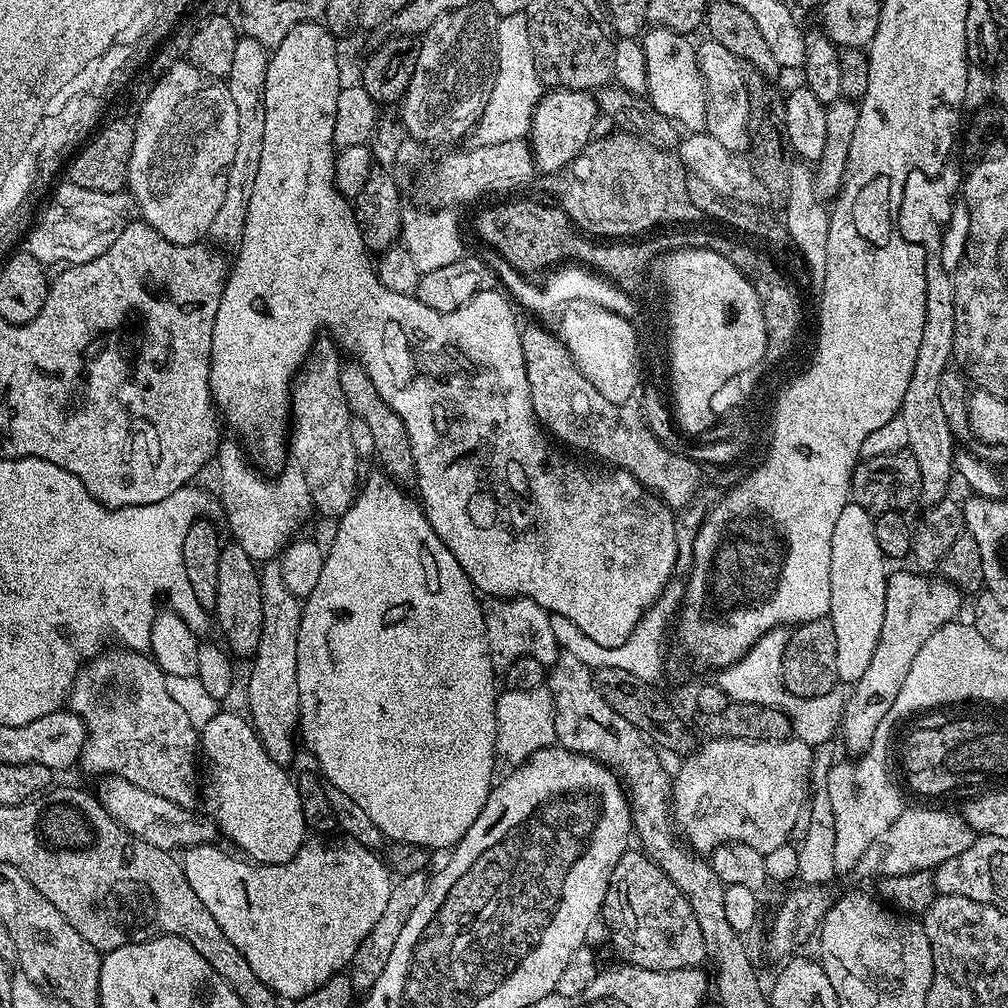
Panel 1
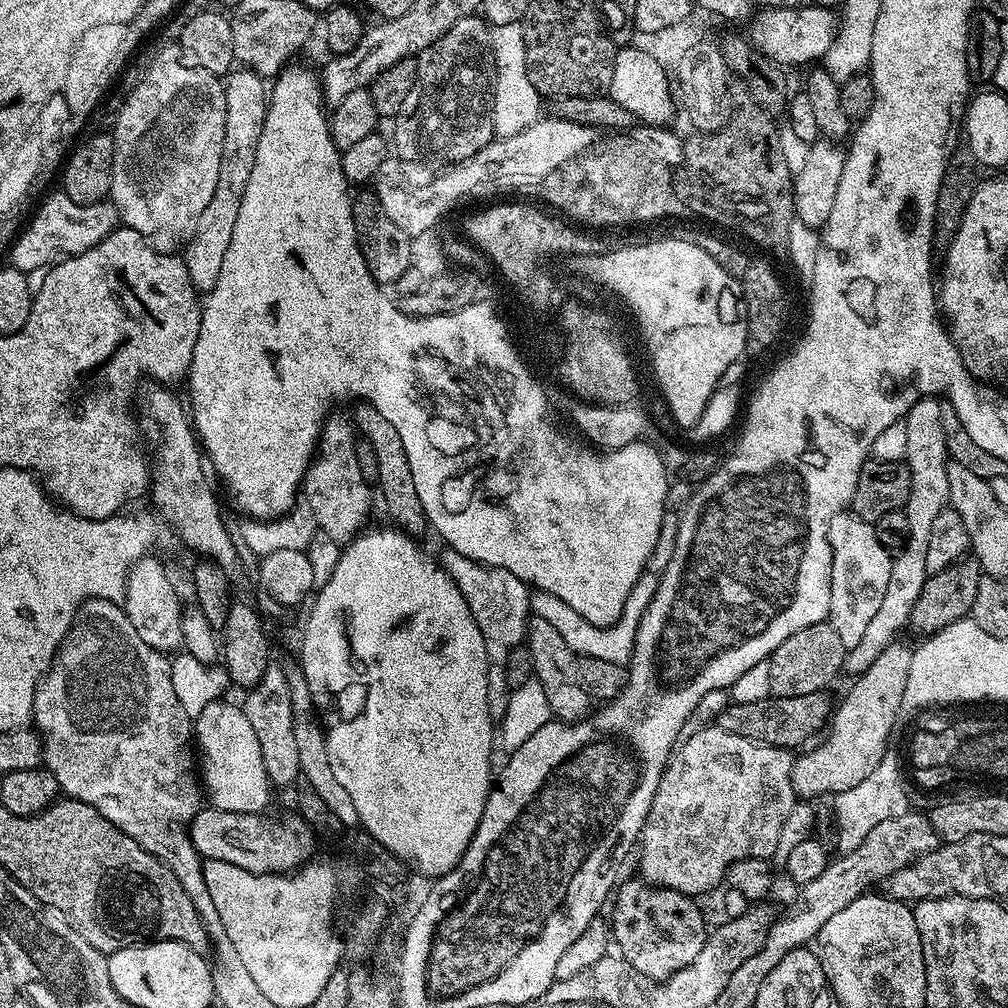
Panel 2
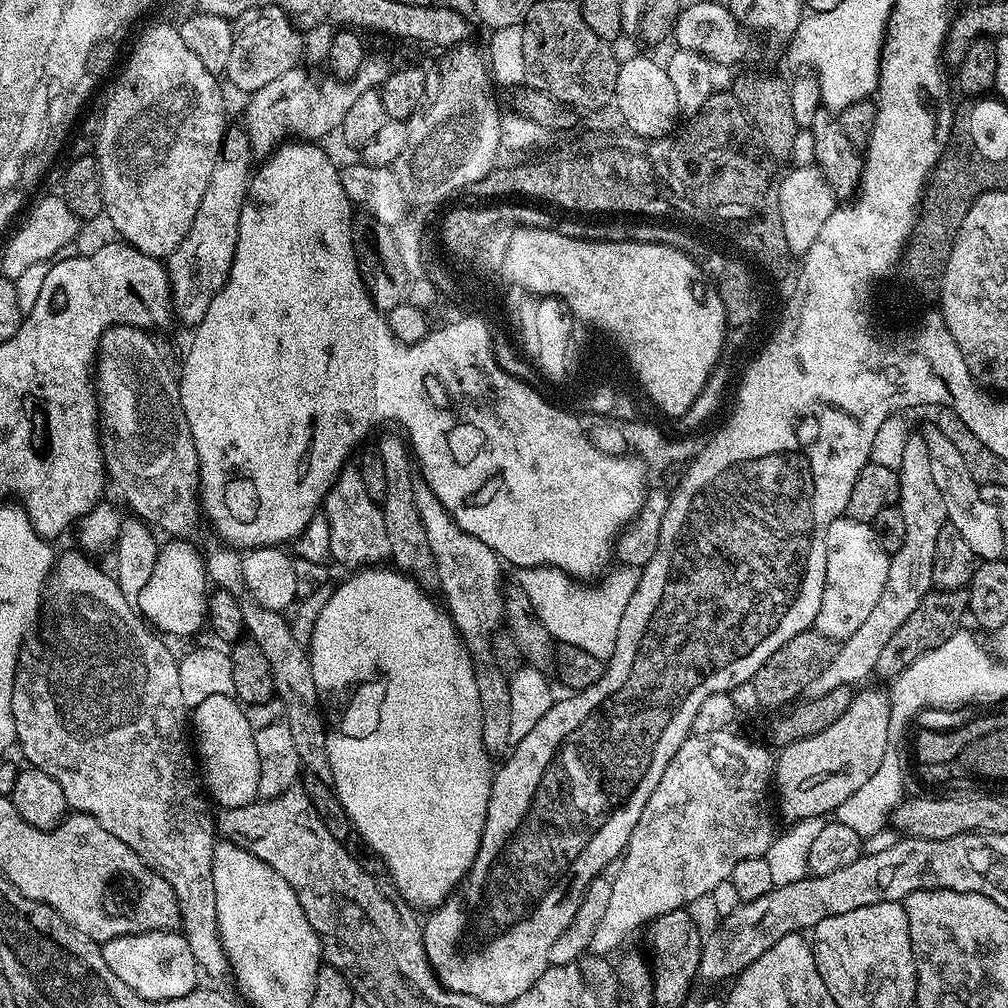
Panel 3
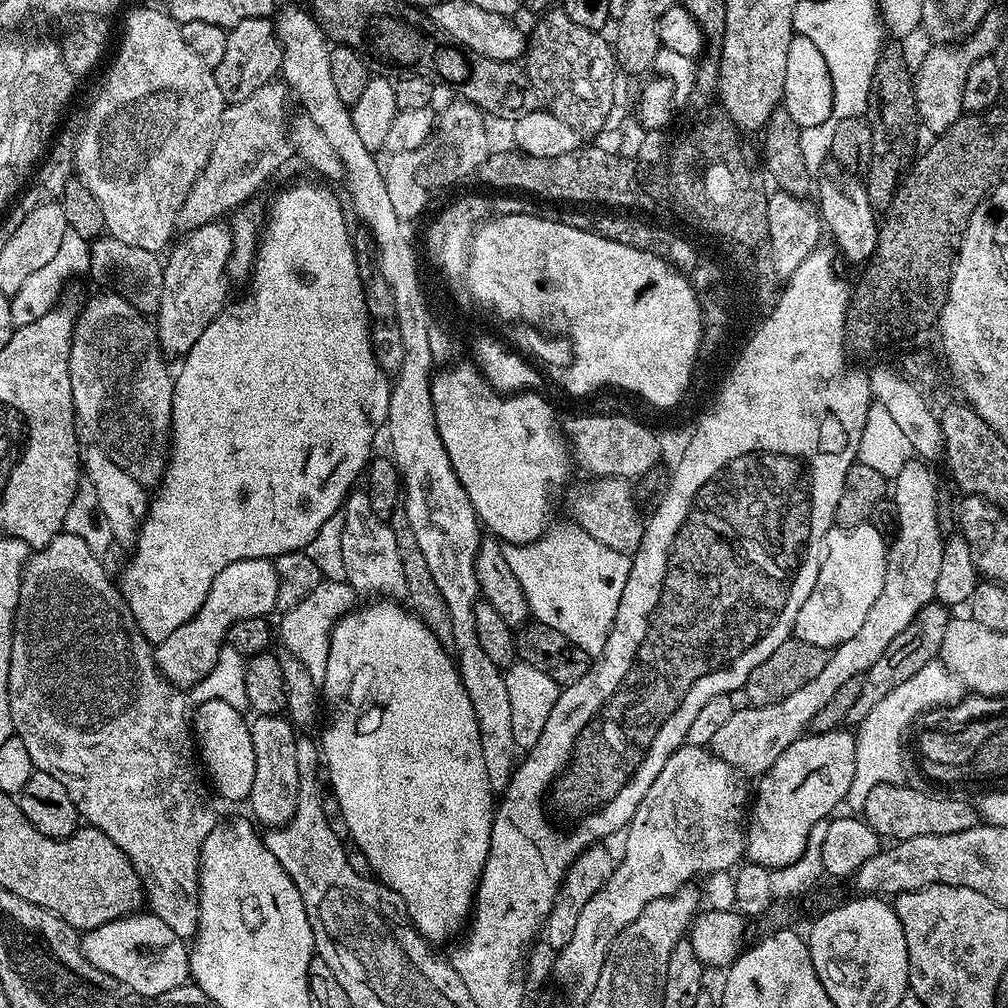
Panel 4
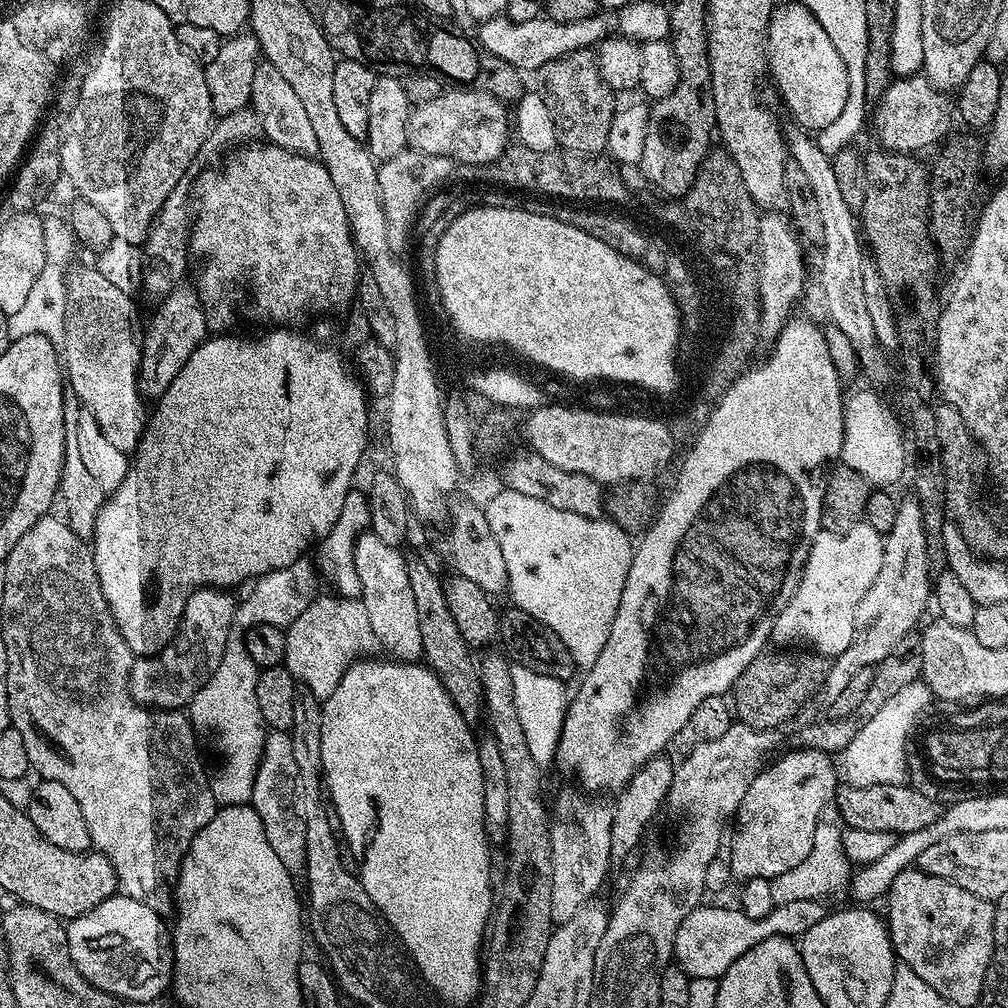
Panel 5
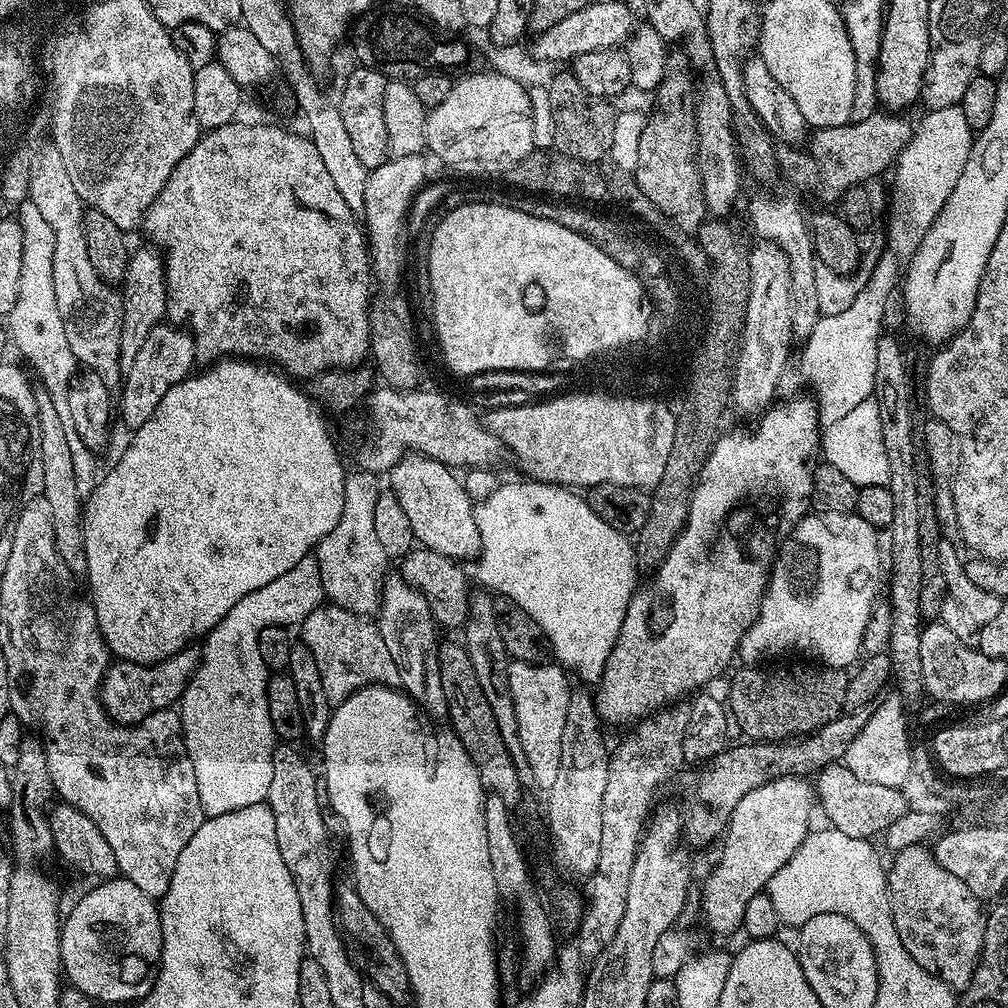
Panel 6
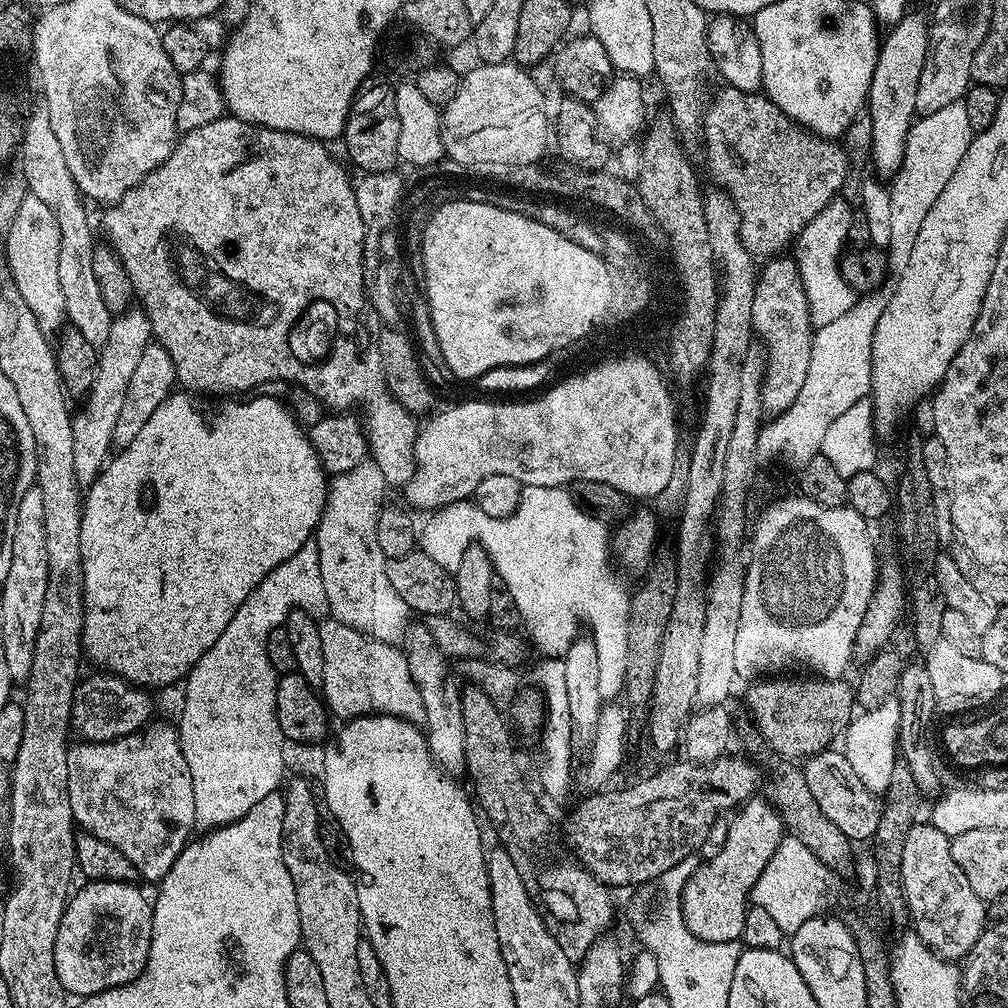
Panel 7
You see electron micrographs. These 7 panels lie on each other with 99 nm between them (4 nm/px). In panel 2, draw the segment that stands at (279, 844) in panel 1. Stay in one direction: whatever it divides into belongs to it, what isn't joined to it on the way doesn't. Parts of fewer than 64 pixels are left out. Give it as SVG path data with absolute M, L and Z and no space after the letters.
M221 698L210 702L210 706L194 718L194 744L198 749L202 792L211 807L223 812L263 813L272 800L274 786L268 780L266 765L262 762L262 746L258 746L258 734L254 734L254 726L250 726L243 707L226 701Z

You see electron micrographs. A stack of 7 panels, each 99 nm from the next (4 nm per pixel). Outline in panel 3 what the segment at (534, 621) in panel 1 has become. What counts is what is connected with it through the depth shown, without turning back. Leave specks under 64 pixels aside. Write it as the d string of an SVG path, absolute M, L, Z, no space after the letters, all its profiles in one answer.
M423 482L416 484L414 502L418 506L418 514L422 514L422 526L426 526L426 539L430 542L430 551L433 552L434 562L438 566L439 591L444 592L443 603L458 634L464 640L474 666L474 682L478 686L478 698L482 702L482 742L493 757L500 755L503 757L513 743L510 738L510 686L509 677L502 670L498 670L494 662L492 649L492 636L504 622L504 588L502 583L500 584L502 561L494 550L490 550L490 546L486 546L486 542L478 542L478 538L474 538L470 532L459 528L427 484Z

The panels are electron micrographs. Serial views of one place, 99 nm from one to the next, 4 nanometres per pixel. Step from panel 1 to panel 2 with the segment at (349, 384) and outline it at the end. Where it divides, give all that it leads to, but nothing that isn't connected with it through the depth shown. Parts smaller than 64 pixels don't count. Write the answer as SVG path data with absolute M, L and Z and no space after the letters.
M360 402L355 405L356 416L354 415L354 428L357 433L374 446L374 455L378 458L378 496L384 499L388 507L388 516L393 525L402 532L407 532L413 538L420 538L424 528L429 527L426 514L422 510L422 498L420 497L420 486L412 473L412 460L406 458L406 449L402 446L402 434L394 430L392 425L375 406L367 402Z

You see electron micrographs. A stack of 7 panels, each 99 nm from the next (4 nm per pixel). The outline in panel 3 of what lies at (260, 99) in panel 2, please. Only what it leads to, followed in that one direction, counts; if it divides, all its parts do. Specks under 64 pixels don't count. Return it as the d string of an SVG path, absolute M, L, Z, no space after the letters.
M229 127L224 133L224 145L220 148L220 157L216 159L214 174L210 174L210 186L206 186L206 194L202 194L202 202L198 202L194 222L190 222L190 234L186 234L186 238L182 238L182 242L178 242L176 249L166 257L177 321L181 320L189 326L200 324L202 318L206 318L206 310L210 310L210 302L214 302L214 294L218 294L218 290L222 290L228 281L238 242L238 218L248 193L252 160L252 144L243 127Z

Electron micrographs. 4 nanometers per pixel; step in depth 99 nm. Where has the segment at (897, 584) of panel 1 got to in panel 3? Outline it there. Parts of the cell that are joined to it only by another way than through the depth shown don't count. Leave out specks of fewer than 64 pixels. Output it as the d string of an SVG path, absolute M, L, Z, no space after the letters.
M865 687L865 692L857 691L850 702L850 710L846 710L846 714L842 714L842 718L838 718L838 722L834 722L834 726L829 726L827 730L822 730L822 734L814 734L814 738L802 738L802 742L794 742L793 744L783 745L779 749L778 755L774 760L774 796L778 801L778 812L788 819L788 822L797 822L806 818L812 818L814 815L827 817L829 814L835 813L838 806L842 806L842 802L846 802L846 798L850 798L850 794L854 794L854 790L858 790L858 786L863 786L870 774L874 774L874 770L878 770L878 762L882 762L882 758L886 750L890 746L890 733L888 730L888 718L890 716L890 696L887 691L884 692L880 688Z

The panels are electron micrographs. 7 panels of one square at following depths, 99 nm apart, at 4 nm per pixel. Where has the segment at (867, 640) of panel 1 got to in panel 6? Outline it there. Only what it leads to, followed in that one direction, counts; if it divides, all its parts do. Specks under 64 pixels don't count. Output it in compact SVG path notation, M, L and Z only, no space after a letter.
M809 514L797 522L783 541L771 566L764 597L760 599L760 612L740 643L738 656L745 665L771 661L771 656L805 652L813 656L808 658L821 665L848 670L861 657L866 626L872 617L872 609L878 603L880 540L876 537L879 536L877 529L872 528L870 522L862 522L860 516L844 514L837 520L840 521L831 528L822 517Z

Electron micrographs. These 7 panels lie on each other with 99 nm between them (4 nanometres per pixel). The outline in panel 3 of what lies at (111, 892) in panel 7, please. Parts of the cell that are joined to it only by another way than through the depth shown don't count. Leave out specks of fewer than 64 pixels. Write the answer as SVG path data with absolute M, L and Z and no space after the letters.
M179 931L143 932L103 941L106 966L147 1000L170 1000L190 994L198 986L198 969L190 946Z

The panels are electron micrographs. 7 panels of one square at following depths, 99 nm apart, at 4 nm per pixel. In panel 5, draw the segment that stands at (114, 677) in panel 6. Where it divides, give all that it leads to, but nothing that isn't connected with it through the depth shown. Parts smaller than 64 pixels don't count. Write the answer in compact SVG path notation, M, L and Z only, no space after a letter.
M199 588L184 607L180 629L158 654L141 656L132 661L130 687L137 704L157 710L180 710L191 704L194 694L218 670L228 637L233 635L237 597L222 588Z

